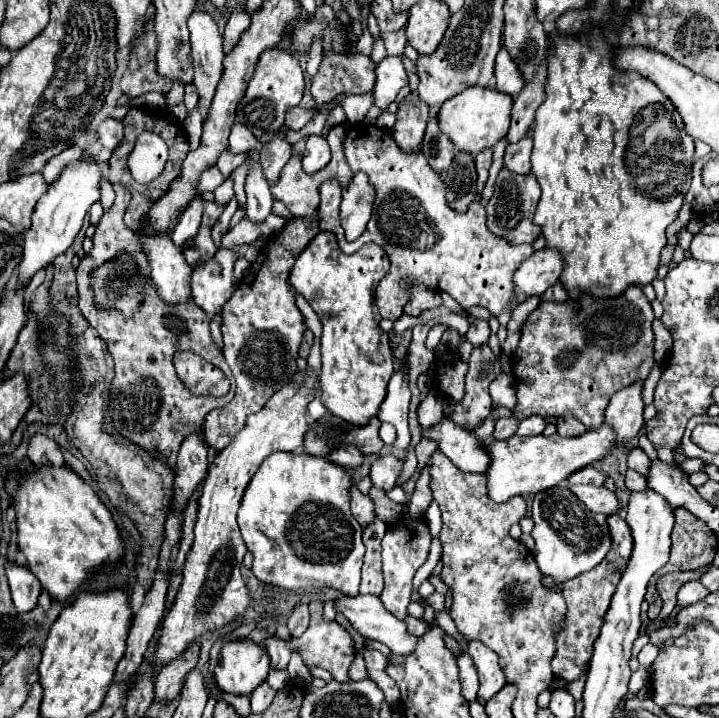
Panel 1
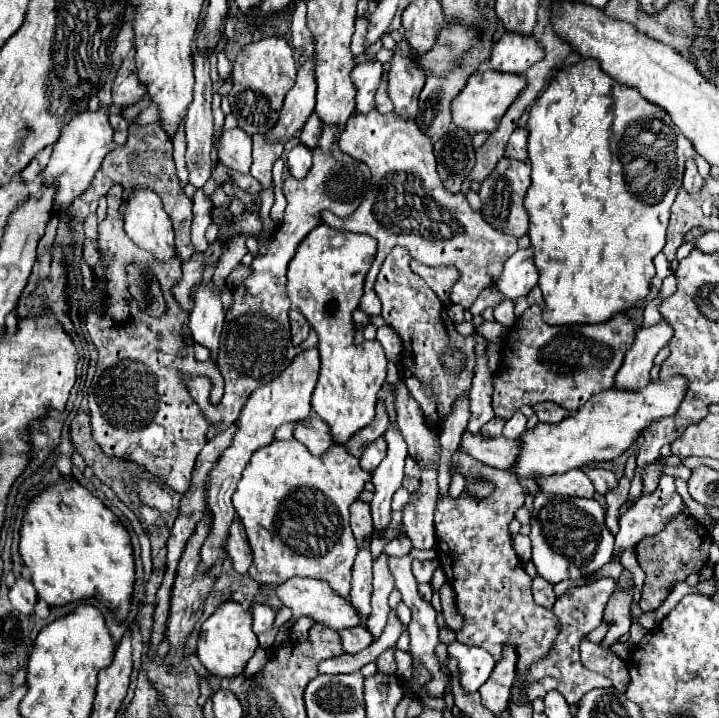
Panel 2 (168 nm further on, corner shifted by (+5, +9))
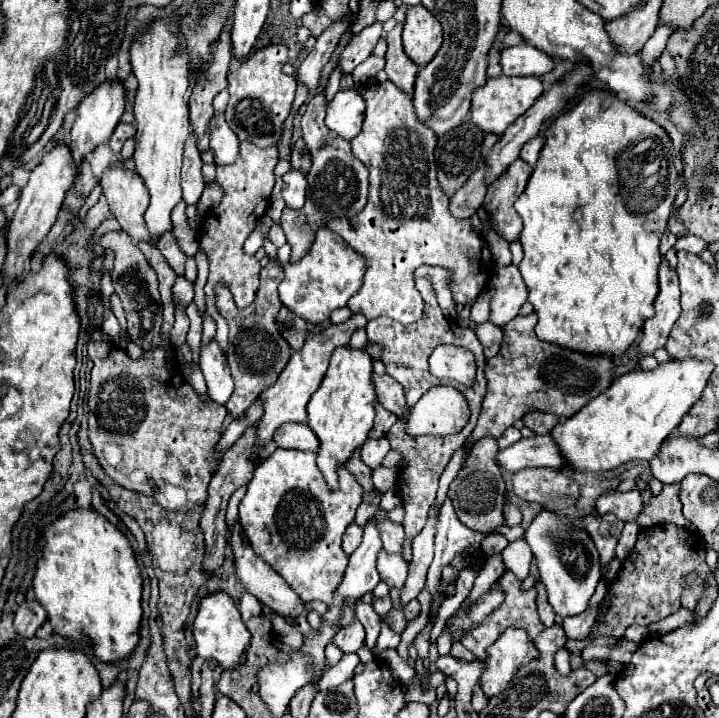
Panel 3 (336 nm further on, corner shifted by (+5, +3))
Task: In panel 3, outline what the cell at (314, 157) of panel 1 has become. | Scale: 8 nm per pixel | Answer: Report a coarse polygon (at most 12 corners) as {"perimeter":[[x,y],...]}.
{"perimeter":[[302,170],[282,176],[288,208],[304,206],[306,176]]}

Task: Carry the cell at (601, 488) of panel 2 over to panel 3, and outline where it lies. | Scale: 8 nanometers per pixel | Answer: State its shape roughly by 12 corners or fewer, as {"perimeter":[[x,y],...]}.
{"perimeter":[[606,490],[596,512],[612,512],[622,522],[636,520],[642,510],[638,490]]}

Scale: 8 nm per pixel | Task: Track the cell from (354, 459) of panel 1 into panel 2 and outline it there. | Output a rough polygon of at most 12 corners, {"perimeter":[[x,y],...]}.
{"perimeter":[[320,418],[296,422],[294,438],[314,456],[334,446]]}

